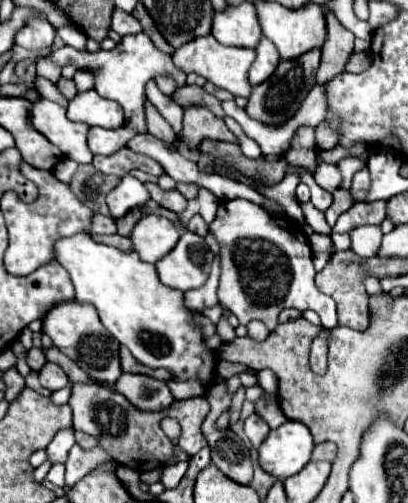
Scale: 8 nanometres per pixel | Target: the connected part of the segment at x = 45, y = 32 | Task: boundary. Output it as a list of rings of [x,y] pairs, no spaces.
[[[34,20],[34,24],[28,24],[18,32],[16,44],[26,48],[26,50],[42,50],[50,48],[54,44],[56,30],[52,24],[42,24],[42,20]]]

